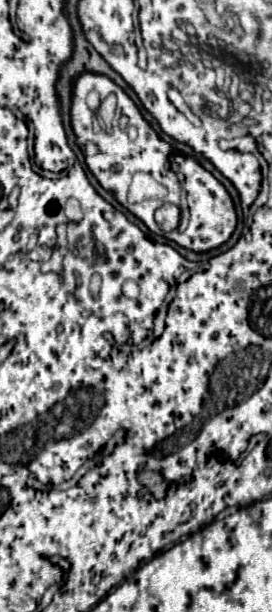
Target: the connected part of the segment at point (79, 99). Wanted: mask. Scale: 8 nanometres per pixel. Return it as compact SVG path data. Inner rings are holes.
M84 71L84 73L80 73L78 75L78 79L76 79L76 83L74 83L74 87L72 87L72 127L74 127L74 133L76 133L76 139L80 139L80 145L84 145L86 141L92 141L96 147L98 147L98 153L96 155L86 155L86 165L88 165L88 169L92 171L92 175L98 179L98 183L106 189L106 191L112 191L114 193L114 197L116 197L116 201L122 205L122 207L126 207L132 215L136 215L152 233L158 233L158 235L164 235L158 227L156 227L156 223L154 223L154 211L162 205L162 203L178 203L178 179L176 179L176 175L174 175L174 171L172 169L164 169L162 167L162 161L166 161L166 151L168 151L168 147L164 149L164 143L162 143L162 139L158 137L158 133L150 127L150 123L142 117L142 113L140 113L140 109L134 105L134 101L112 81L112 79L108 79L106 75L98 75L98 73L90 73L90 71ZM90 91L98 91L100 93L100 97L104 97L104 95L110 95L110 93L116 93L116 97L118 97L118 111L120 113L124 113L128 119L130 119L130 125L134 125L136 127L136 139L134 141L130 141L130 137L128 135L124 135L124 131L122 129L118 129L118 127L114 127L114 131L112 131L112 135L108 135L106 131L104 131L104 125L100 125L98 123L98 119L96 119L96 115L88 109L88 105L86 105L86 95L90 93ZM138 171L144 171L144 173L150 173L160 185L164 185L166 189L168 189L168 195L166 197L162 197L162 199L148 199L148 201L140 201L140 203L128 203L128 199L126 199L126 195L128 195L128 187L130 187L130 177L134 175L134 173L138 173Z

